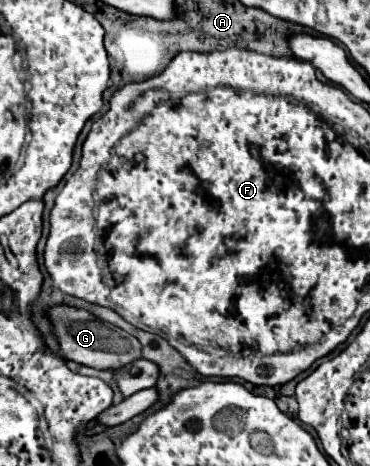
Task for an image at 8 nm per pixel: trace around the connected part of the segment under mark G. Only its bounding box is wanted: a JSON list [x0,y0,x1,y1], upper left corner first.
[46,306,142,370]

